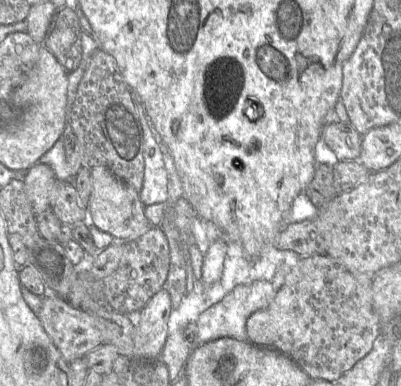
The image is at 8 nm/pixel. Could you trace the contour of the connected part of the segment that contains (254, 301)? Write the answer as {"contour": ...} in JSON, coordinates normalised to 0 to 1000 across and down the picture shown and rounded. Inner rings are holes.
{"contour":[[[658,725],[633,728],[621,736],[594,738],[554,777],[506,806],[494,821],[491,868],[484,881],[481,902],[491,902],[509,889],[556,873],[574,873],[599,883],[618,883],[613,834],[618,824],[656,798],[663,798],[683,777],[698,746],[686,731]]]}

